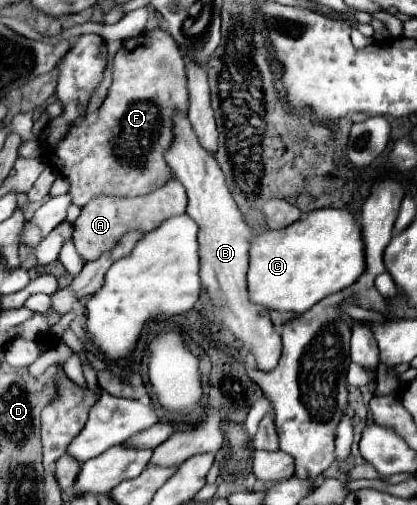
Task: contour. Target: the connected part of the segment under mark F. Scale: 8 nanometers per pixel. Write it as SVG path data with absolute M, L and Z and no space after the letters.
M150 29L136 37L128 37L122 41L122 45L124 47L114 55L112 85L102 105L94 113L84 115L80 123L72 123L68 127L68 133L54 147L49 148L49 164L68 179L68 195L78 207L86 205L94 195L146 195L172 179L172 171L164 155L174 141L176 111L188 113L188 89L182 51L176 45L176 39L164 29Z

